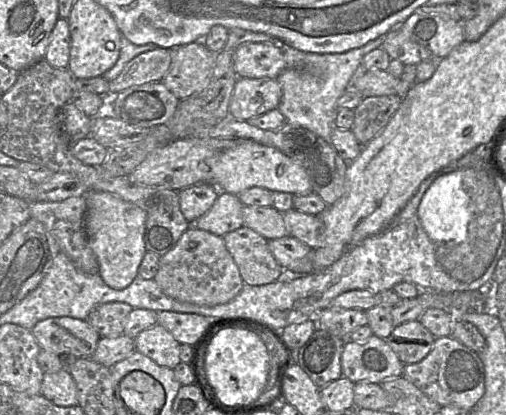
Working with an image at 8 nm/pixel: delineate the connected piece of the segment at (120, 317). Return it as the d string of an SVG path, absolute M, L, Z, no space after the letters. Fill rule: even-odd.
M124 302L104 303L95 307L86 321L100 337L118 337L123 334L127 317L132 307Z

